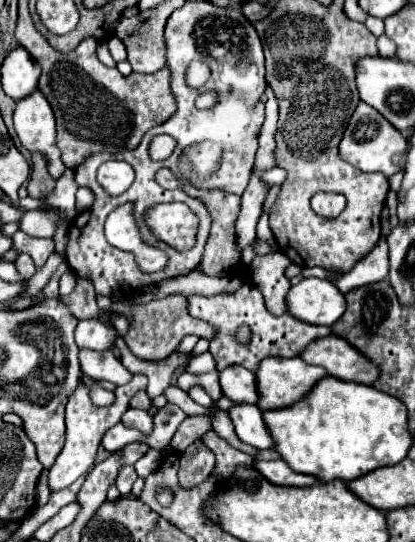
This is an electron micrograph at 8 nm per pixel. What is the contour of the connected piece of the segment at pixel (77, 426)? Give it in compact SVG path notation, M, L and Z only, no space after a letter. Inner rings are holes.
M134 374L132 382L126 386L118 386L116 388L116 402L112 406L104 406L104 408L96 408L90 402L88 396L88 386L78 386L76 394L70 396L68 404L66 404L66 444L64 450L60 452L60 456L56 458L56 464L50 470L50 486L54 486L56 490L62 490L66 486L70 486L72 482L76 482L90 466L94 466L94 458L96 458L96 450L100 446L100 440L104 436L104 430L108 430L110 426L114 426L118 422L118 418L122 418L124 410L128 408L130 398L138 392L146 388L146 376L142 374Z

